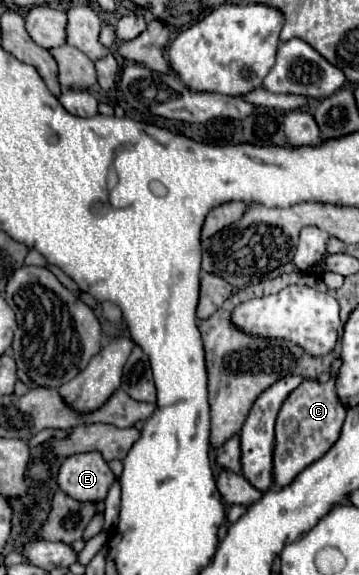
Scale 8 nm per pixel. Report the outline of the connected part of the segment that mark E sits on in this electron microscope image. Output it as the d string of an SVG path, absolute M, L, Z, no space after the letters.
M97 451L67 457L55 475L55 483L59 485L59 489L81 503L105 501L113 481L113 471Z

